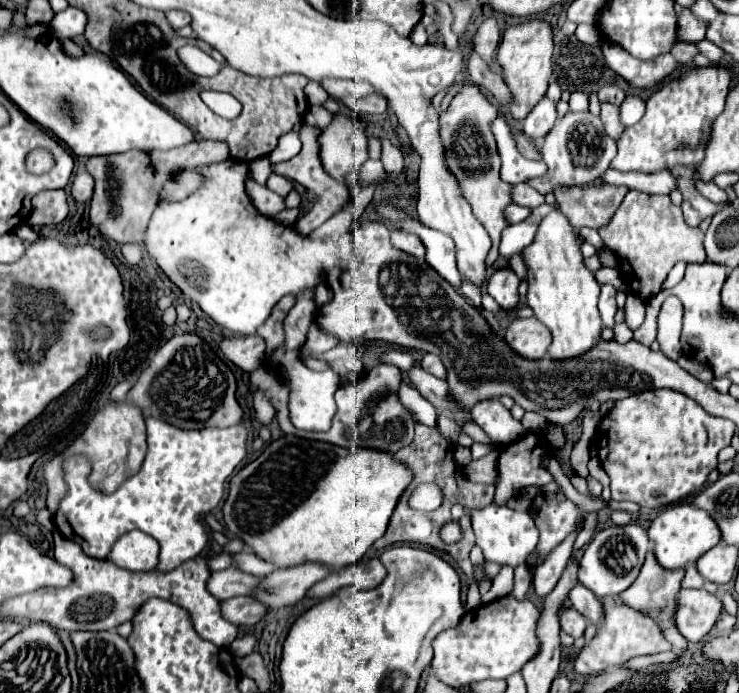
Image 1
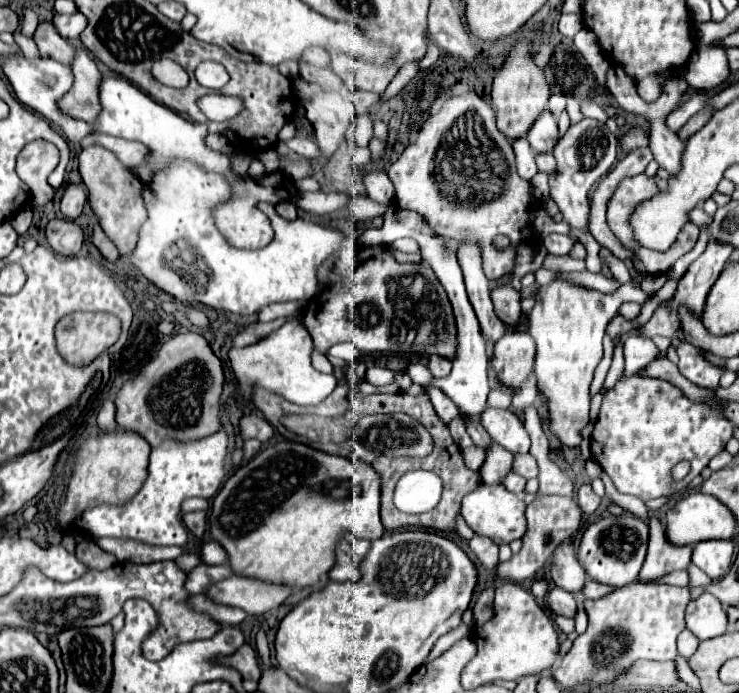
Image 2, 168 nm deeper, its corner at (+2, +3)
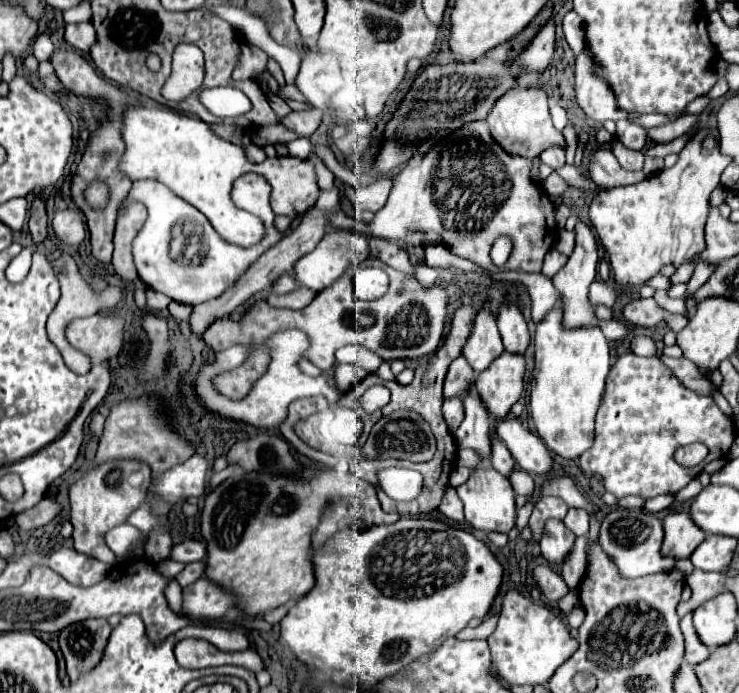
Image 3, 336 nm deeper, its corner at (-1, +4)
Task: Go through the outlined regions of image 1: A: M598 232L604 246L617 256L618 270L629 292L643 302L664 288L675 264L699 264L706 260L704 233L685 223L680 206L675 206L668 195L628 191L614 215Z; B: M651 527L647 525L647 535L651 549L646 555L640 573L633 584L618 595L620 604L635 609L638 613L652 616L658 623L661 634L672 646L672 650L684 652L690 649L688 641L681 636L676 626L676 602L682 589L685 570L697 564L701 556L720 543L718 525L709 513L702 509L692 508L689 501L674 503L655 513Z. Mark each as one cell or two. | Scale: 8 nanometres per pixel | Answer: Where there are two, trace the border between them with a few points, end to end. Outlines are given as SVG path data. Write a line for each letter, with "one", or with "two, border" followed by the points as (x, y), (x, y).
A: one
B: two, border (651, 549), (656, 562), (663, 568), (684, 570)

